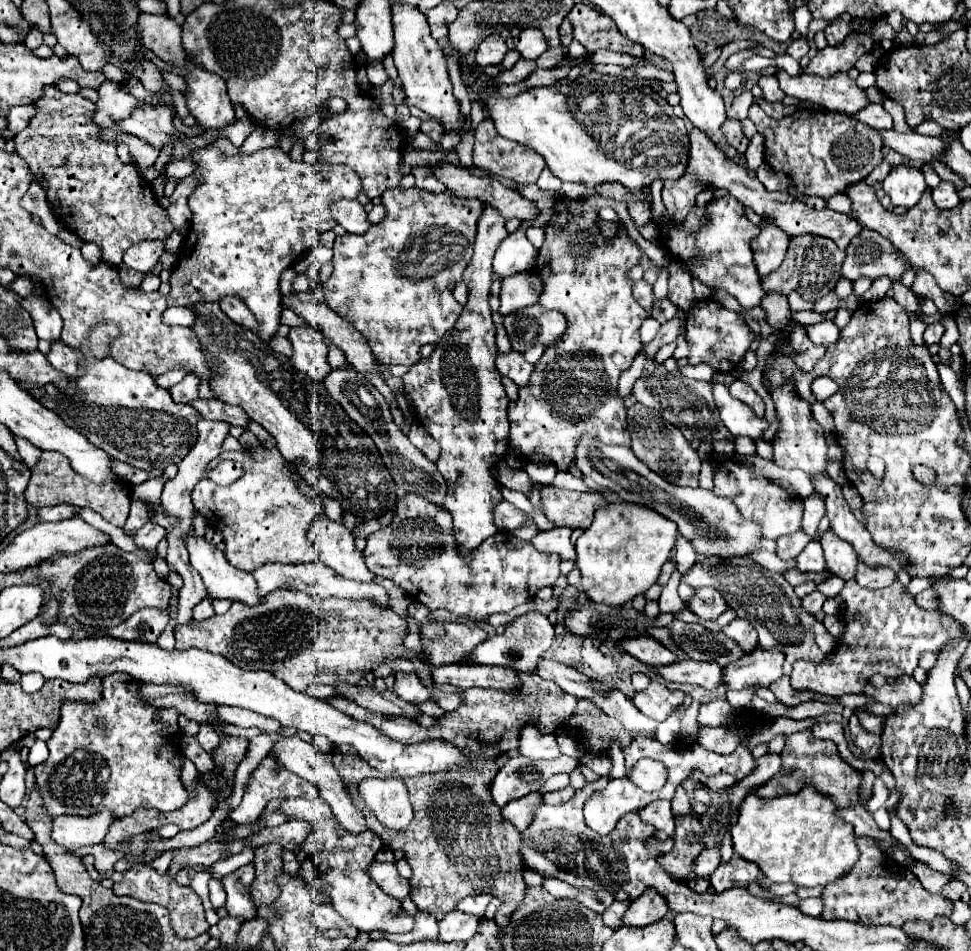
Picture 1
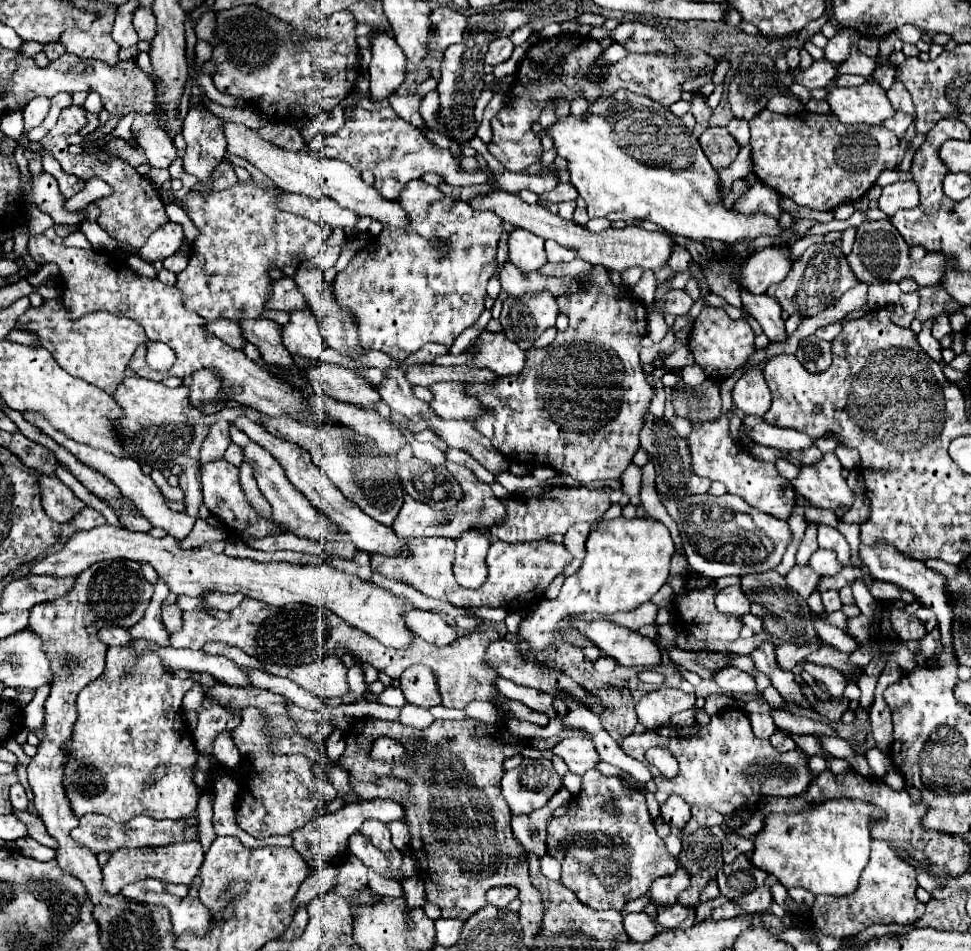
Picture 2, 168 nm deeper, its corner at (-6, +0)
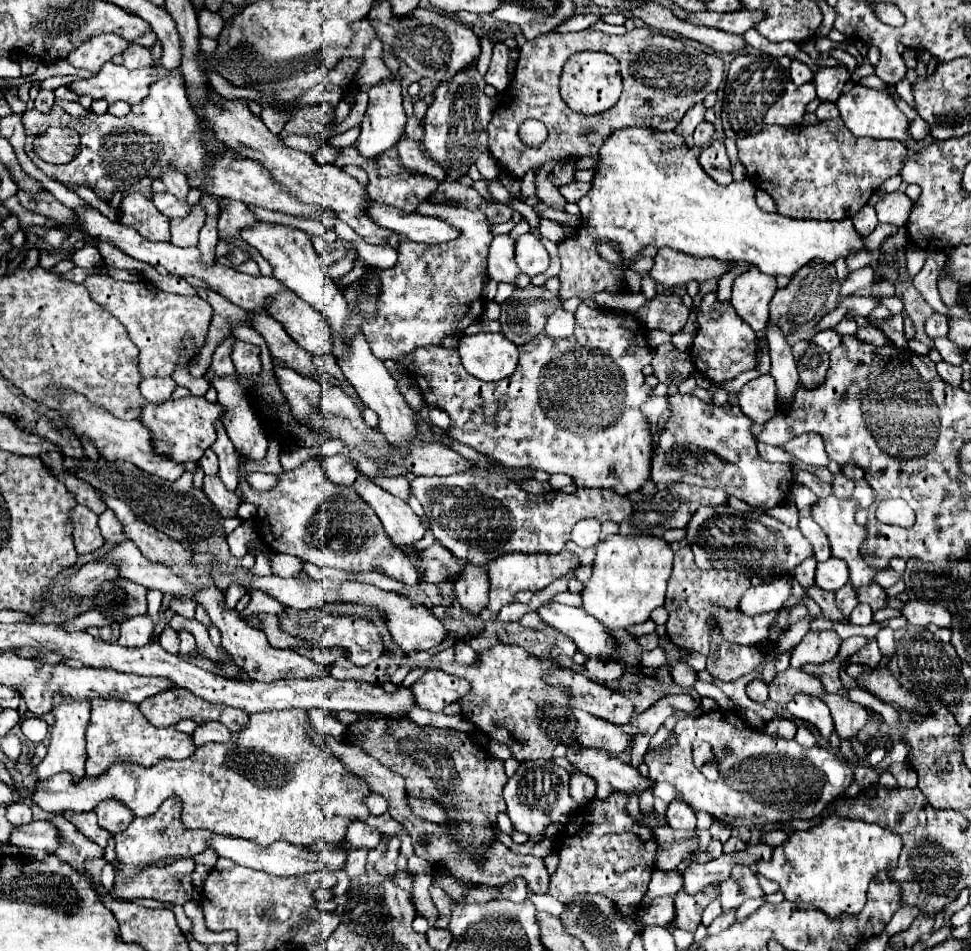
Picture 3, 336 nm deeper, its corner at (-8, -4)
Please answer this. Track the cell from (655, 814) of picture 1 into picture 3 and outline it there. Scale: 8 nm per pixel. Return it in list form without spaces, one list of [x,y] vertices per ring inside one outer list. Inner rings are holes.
[[[672,802],[666,810],[666,820],[674,830],[694,830],[696,828],[696,814],[686,806],[686,802]]]

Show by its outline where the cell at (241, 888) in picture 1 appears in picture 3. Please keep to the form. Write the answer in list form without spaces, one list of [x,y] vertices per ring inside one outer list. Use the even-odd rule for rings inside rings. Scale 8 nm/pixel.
[[[208,722],[208,724],[198,726],[194,730],[192,738],[194,738],[196,746],[204,746],[204,744],[210,744],[210,742],[226,744],[226,742],[232,740],[232,732],[226,726],[222,726],[220,722]]]

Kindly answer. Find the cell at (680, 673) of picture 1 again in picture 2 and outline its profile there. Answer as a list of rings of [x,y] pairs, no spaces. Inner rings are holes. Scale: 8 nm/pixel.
[[[734,666],[720,670],[714,676],[714,682],[726,692],[738,692],[738,694],[754,694],[756,692],[756,682],[754,682],[752,674],[742,672]]]

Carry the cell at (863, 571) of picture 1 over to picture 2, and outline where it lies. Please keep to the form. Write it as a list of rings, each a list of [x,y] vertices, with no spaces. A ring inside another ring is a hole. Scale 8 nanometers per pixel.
[[[878,580],[870,586],[870,592],[874,598],[880,598],[884,602],[896,602],[896,600],[902,600],[904,604],[918,602],[918,598],[914,594],[910,594],[908,590],[902,590],[900,586],[890,586],[890,584],[884,584]]]

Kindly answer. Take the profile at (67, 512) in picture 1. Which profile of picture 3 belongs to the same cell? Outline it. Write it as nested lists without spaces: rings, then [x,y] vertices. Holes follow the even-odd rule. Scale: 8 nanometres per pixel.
[[[106,510],[106,512],[100,514],[98,526],[100,526],[102,538],[104,538],[104,548],[106,548],[106,550],[108,550],[108,546],[126,540],[126,536],[122,534],[122,526],[120,526],[118,518],[114,518],[114,512],[112,512],[112,510]]]

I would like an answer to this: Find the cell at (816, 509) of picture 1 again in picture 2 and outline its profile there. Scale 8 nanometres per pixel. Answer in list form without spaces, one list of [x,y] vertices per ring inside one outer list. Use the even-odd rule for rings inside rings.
[[[814,522],[808,524],[806,528],[806,534],[798,546],[798,552],[796,552],[796,564],[808,564],[810,556],[818,550],[818,542],[814,538]]]

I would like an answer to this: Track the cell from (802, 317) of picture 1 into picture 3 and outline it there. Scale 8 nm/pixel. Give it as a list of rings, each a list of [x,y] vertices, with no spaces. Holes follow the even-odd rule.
[[[658,294],[636,312],[636,318],[640,318],[646,328],[660,328],[674,334],[684,328],[684,324],[688,322],[688,314],[690,310],[684,306],[680,296]]]

